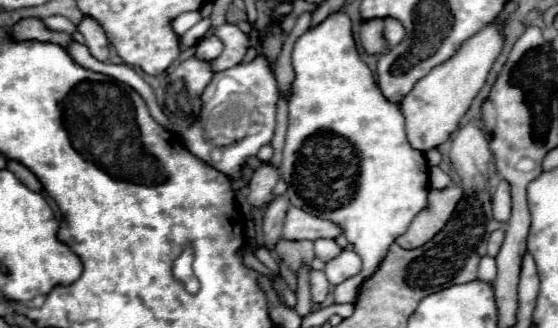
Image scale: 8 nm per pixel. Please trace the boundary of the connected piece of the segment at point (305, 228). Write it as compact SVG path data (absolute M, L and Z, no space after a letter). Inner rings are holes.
M291 205L287 215L285 215L281 239L289 239L289 241L309 239L309 241L315 241L319 237L335 239L337 235L341 235L341 229L335 223L325 221L321 217L315 217L307 211L301 211L299 207Z

